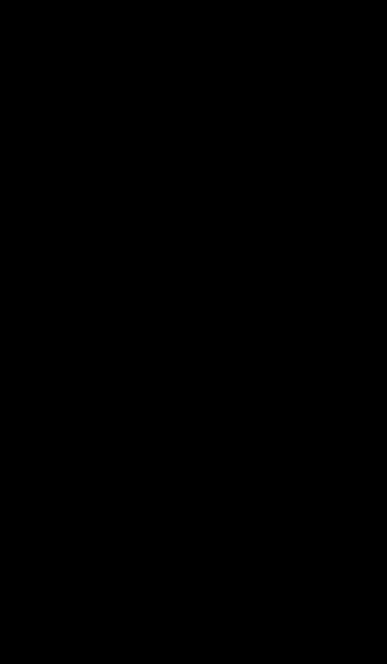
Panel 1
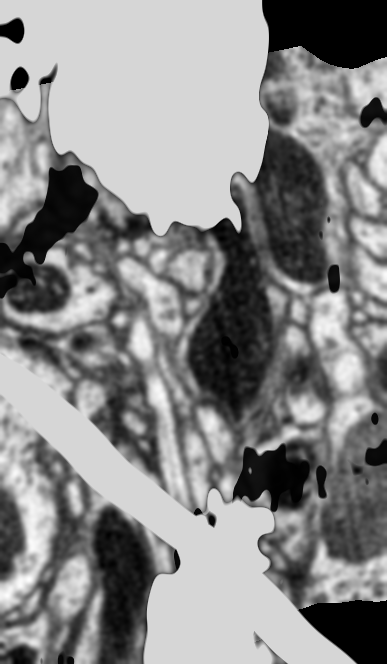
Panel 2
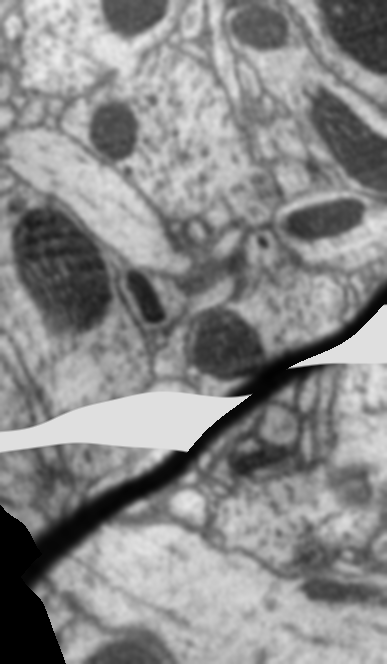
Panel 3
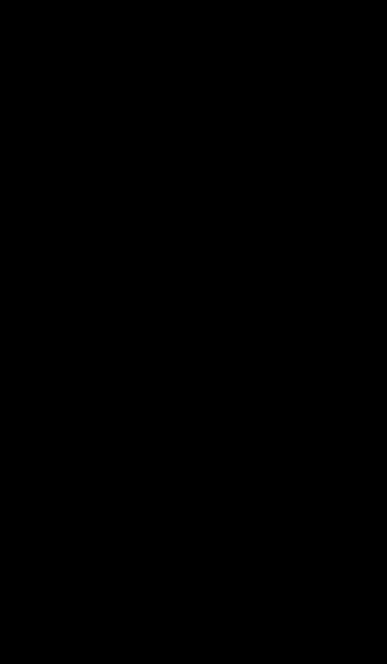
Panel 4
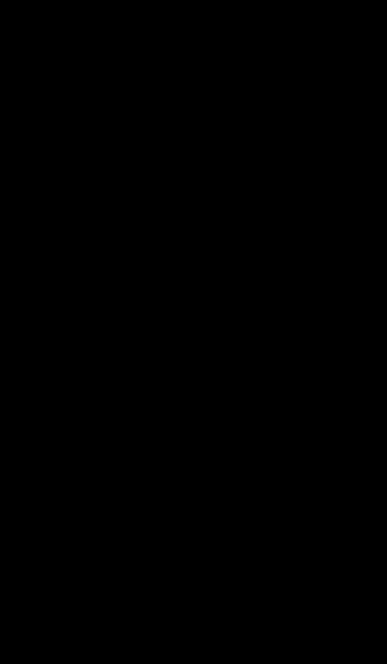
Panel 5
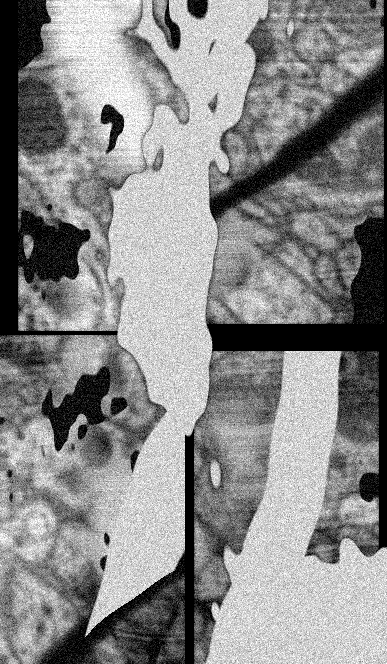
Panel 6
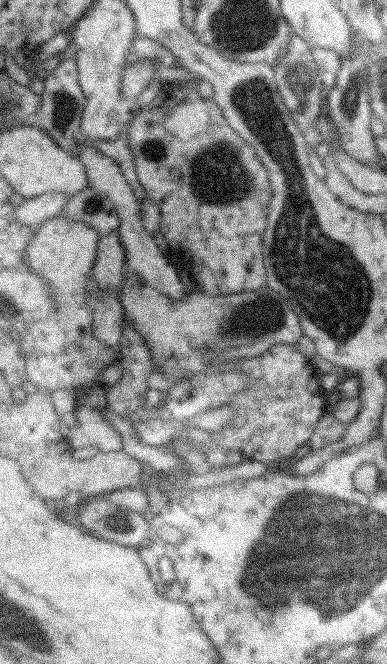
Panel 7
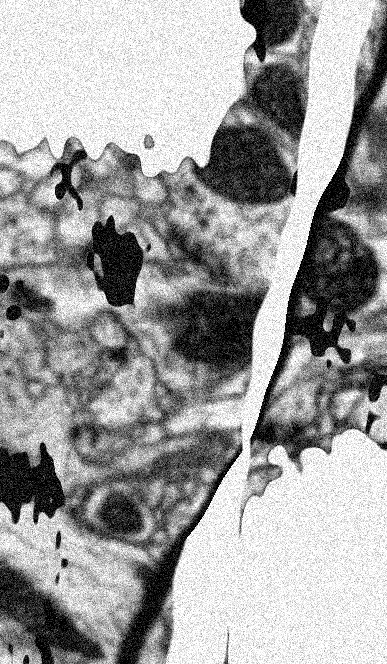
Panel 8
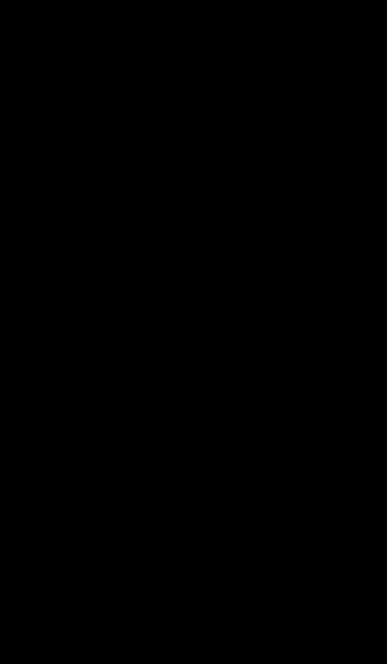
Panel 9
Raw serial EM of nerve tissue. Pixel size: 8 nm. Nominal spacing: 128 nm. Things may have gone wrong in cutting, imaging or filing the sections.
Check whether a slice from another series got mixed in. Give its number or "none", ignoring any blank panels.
6

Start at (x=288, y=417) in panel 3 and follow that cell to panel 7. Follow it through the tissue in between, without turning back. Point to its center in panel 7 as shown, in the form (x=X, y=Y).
(x=348, y=273)

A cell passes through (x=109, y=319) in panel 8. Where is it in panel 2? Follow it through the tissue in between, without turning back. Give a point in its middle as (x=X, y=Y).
(x=190, y=269)

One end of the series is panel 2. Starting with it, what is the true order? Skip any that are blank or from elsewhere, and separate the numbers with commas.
2, 8, 7, 3

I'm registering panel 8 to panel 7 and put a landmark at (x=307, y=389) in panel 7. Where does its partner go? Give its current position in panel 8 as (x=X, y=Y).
(x=310, y=372)

